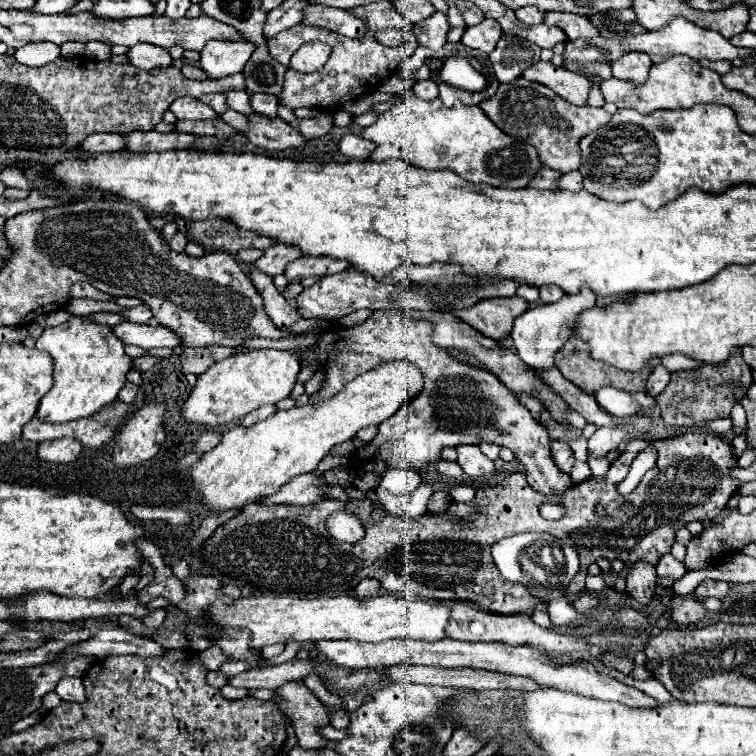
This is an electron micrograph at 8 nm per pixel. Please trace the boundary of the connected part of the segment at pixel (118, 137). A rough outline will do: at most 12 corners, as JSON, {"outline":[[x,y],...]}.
{"outline":[[92,133],[86,151],[122,151],[122,133]]}

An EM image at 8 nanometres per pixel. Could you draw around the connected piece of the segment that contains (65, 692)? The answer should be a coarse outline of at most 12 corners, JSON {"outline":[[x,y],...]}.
{"outline":[[62,677],[56,693],[64,701],[86,701],[80,677]]}

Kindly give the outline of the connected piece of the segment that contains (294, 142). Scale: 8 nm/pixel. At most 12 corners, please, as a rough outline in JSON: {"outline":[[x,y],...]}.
{"outline":[[250,115],[248,139],[268,151],[298,149],[308,139],[280,117]]}

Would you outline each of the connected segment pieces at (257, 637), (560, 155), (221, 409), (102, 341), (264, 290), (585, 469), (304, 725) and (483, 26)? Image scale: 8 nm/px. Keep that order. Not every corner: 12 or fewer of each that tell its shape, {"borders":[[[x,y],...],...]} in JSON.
{"borders":[[[378,595],[216,599],[250,645],[444,639],[442,601]],[[518,77],[480,109],[560,173],[580,139],[612,119]],[[234,353],[198,375],[180,417],[218,429],[288,397],[300,359]],[[108,325],[44,329],[54,385],[36,417],[66,423],[116,401],[132,359]],[[250,269],[274,325],[290,329],[300,311],[274,287],[272,277]],[[574,461],[570,479],[578,483],[590,479],[588,463]],[[304,683],[274,691],[298,747],[320,751],[328,739],[326,705]],[[484,19],[466,29],[462,43],[492,53],[500,37],[498,21]]]}

